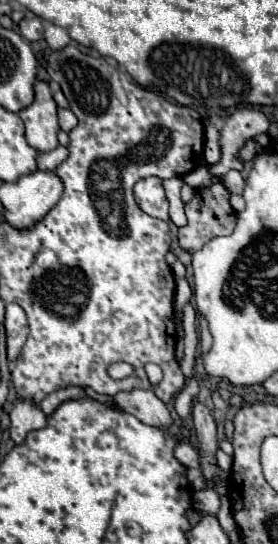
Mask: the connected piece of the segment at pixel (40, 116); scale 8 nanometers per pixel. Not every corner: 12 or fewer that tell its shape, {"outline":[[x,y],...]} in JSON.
{"outline":[[34,83],[20,119],[40,153],[58,147],[58,115],[50,87]]}

